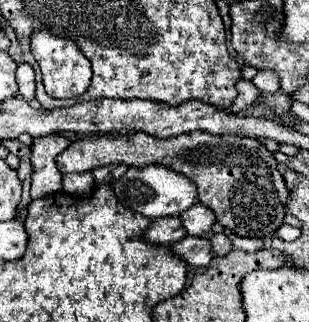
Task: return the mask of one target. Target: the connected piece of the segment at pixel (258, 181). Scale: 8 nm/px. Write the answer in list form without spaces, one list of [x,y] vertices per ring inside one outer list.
[[[144,132],[100,134],[96,138],[90,136],[72,142],[70,148],[56,156],[56,164],[62,174],[88,172],[108,164],[164,164],[196,182],[198,200],[216,214],[218,224],[234,230],[238,236],[250,238],[272,236],[284,224],[286,202],[290,196],[290,190],[278,172],[274,154],[260,140],[236,138],[230,134],[214,136],[208,132],[188,132],[166,140]]]

